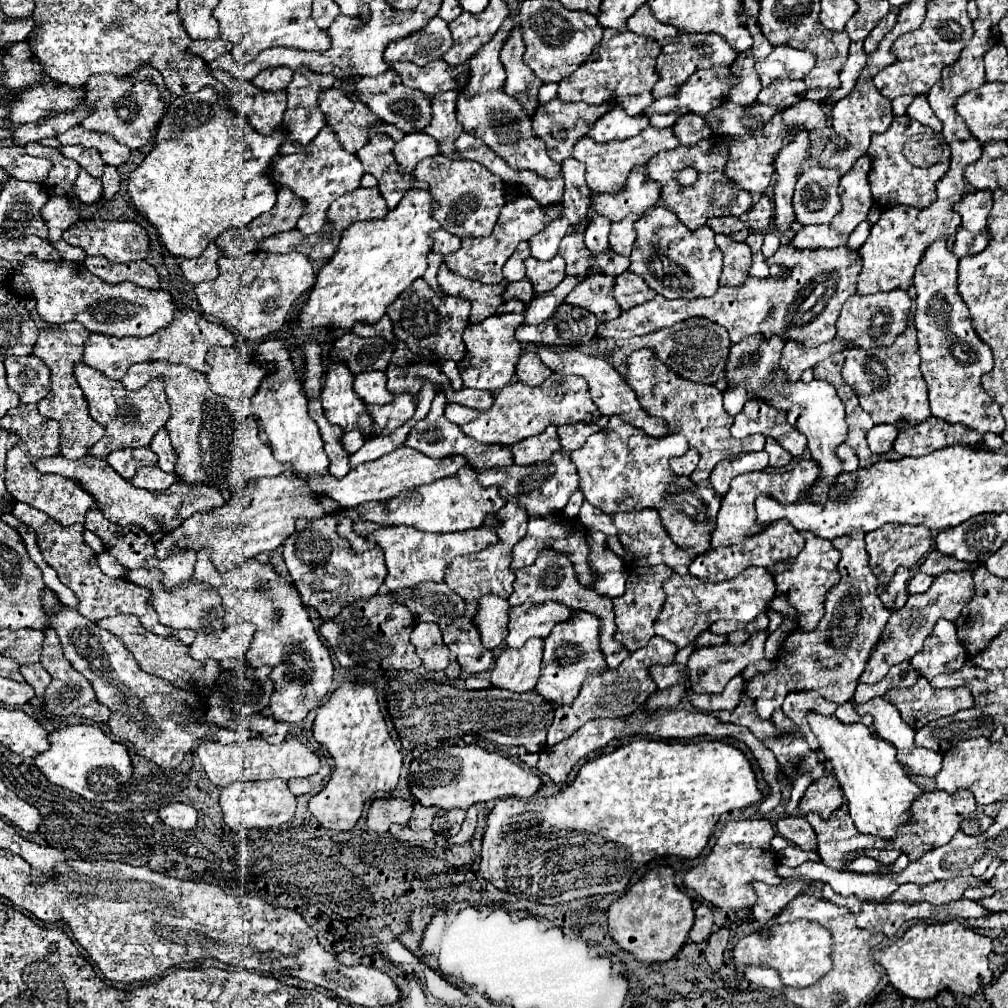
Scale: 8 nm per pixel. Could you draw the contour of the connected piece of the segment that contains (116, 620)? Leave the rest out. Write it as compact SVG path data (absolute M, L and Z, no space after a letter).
M119 614L119 616L113 616L113 618L103 618L97 622L97 626L113 632L115 636L121 638L121 642L129 648L129 652L135 656L135 660L139 662L141 670L145 670L147 674L153 674L153 676L159 676L163 680L169 680L173 686L181 688L181 690L195 690L199 692L199 688L205 688L205 686L211 686L221 668L219 668L219 662L215 660L203 660L203 662L197 662L193 660L187 652L189 648L179 642L175 636L171 638L163 638L163 636L157 636L157 634L151 634L143 628L143 624L139 622L137 616L133 614Z

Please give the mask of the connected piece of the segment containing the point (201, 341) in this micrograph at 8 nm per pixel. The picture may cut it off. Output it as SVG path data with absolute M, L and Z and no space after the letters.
M177 310L171 326L167 326L151 336L145 336L145 338L115 338L115 336L91 332L85 342L83 362L115 380L121 380L125 376L125 372L129 370L129 366L133 366L133 364L155 362L155 360L167 360L171 364L185 364L185 366L205 374L211 370L211 366L205 362L207 350L211 346L233 346L233 344L235 344L235 338L225 326L209 322L193 310Z

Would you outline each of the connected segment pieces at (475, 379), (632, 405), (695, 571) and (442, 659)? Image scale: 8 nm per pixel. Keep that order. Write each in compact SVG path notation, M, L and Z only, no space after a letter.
M503 314L503 316L489 316L479 324L469 324L463 332L463 342L467 346L467 354L471 358L471 364L461 372L463 384L467 388L477 388L477 390L489 390L497 392L505 388L513 374L515 374L515 364L521 356L521 344L515 338L515 330L523 324L525 314Z
M541 348L539 358L555 374L575 374L575 376L585 378L585 382L589 386L589 394L593 396L593 402L601 414L617 414L627 424L645 430L649 436L667 434L667 428L663 428L663 420L655 420L653 416L643 412L641 404L635 400L635 392L631 392L631 388L627 388L627 384L623 384L623 378L607 360L597 358L597 356L587 356L579 350L569 350L569 348Z
M777 520L775 524L769 524L769 528L763 528L759 534L749 536L739 544L733 544L727 548L713 548L711 552L697 556L689 566L689 574L693 574L695 578L699 578L703 582L723 582L723 580L737 576L747 566L767 568L775 560L783 560L787 556L797 556L803 550L803 544L805 544L805 540L799 530L795 530L791 524L787 524L787 520Z
M431 622L417 624L411 634L411 644L417 650L423 668L427 670L435 670L435 672L445 670L455 660L451 650L447 650L447 646L443 644L443 636L437 624Z

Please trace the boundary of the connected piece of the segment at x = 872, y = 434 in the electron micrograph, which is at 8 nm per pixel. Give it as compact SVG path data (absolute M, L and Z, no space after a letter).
M875 424L867 432L867 442L869 442L871 452L875 452L875 454L889 452L895 436L897 436L897 428L893 424Z

